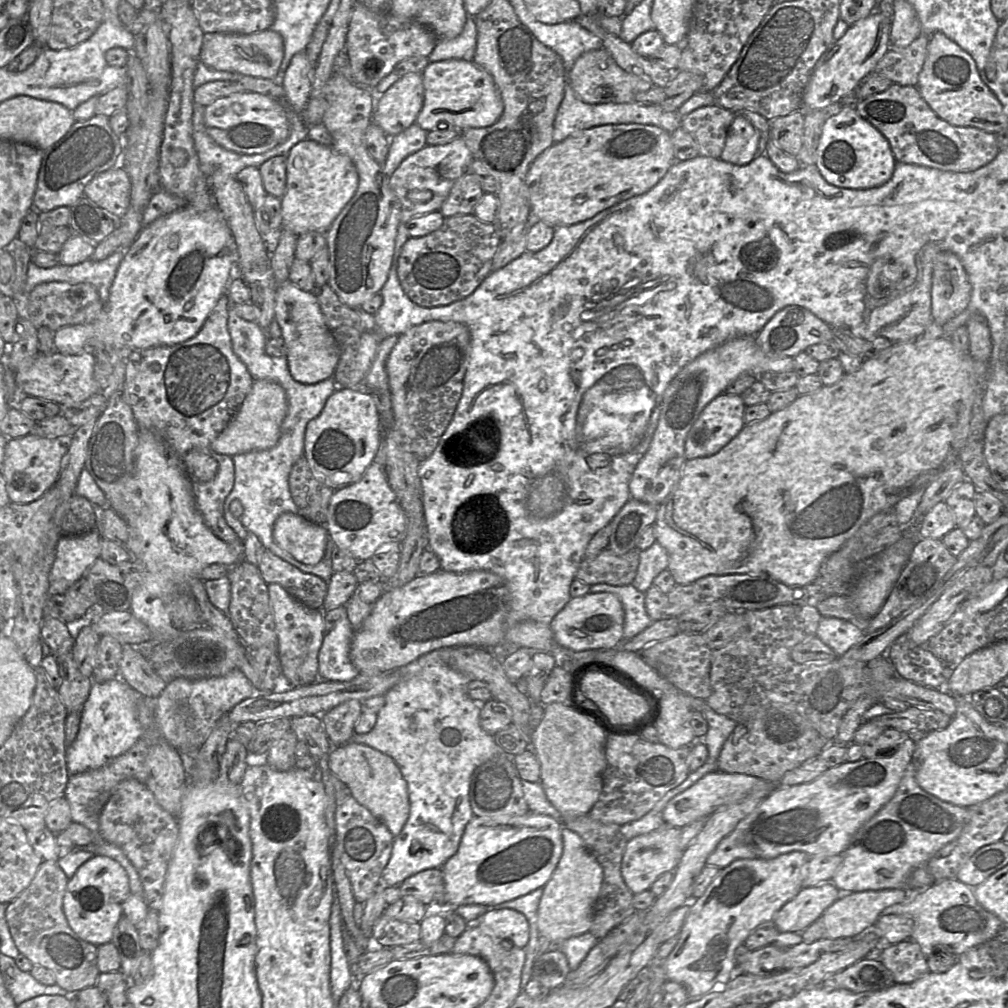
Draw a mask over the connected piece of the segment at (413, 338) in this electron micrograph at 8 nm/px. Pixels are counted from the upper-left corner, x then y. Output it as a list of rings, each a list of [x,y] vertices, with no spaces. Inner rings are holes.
[[[432,320],[420,325],[411,327],[404,333],[398,336],[398,340],[391,350],[387,360],[386,360],[386,371],[388,375],[390,397],[393,410],[393,429],[399,431],[404,438],[404,450],[413,453],[420,462],[426,460],[437,447],[440,438],[447,429],[449,423],[451,422],[453,415],[455,413],[457,404],[461,398],[463,390],[463,380],[468,366],[469,358],[471,353],[471,336],[468,328],[459,322],[454,321],[438,321]]]

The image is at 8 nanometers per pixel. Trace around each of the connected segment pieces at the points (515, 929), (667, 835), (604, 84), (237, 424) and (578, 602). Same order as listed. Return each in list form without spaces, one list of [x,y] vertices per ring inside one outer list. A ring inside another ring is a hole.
[[[490,908],[474,923],[488,928],[502,940],[504,949],[525,948],[530,939],[529,922],[525,915],[514,909]]]
[[[664,826],[627,841],[621,863],[621,874],[633,895],[649,890],[662,874],[675,870],[684,851],[680,849],[680,834],[679,828]]]
[[[603,47],[585,52],[577,58],[568,72],[568,83],[577,97],[589,104],[632,103],[637,93],[653,86],[648,79],[624,71]]]
[[[255,380],[249,394],[233,418],[211,443],[211,449],[232,457],[237,454],[274,447],[279,440],[287,408],[287,396],[282,386],[269,380]]]
[[[587,593],[571,598],[549,624],[555,641],[573,651],[613,649],[623,640],[624,610],[612,593]]]

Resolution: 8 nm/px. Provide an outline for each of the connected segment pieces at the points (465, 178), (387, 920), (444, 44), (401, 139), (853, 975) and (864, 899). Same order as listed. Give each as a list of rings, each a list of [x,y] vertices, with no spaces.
[[[466,172],[455,181],[440,208],[440,212],[445,218],[473,214],[474,207],[483,197],[483,194],[484,191],[476,175]]]
[[[382,914],[372,930],[372,943],[391,948],[408,945],[421,938],[421,924],[403,922]]]
[[[468,16],[462,32],[452,39],[438,39],[428,56],[430,62],[449,59],[472,61],[477,43],[477,29],[474,17]]]
[[[416,123],[391,137],[389,152],[384,166],[384,173],[389,177],[398,168],[401,162],[409,155],[421,150],[427,145],[427,132]]]
[[[869,956],[827,976],[819,986],[827,990],[845,989],[860,993],[883,990],[895,983],[886,966],[877,957]]]
[[[883,889],[842,893],[840,898],[829,906],[822,916],[824,938],[838,939],[854,937],[871,929],[883,911],[895,904],[905,902],[910,893],[906,889]]]

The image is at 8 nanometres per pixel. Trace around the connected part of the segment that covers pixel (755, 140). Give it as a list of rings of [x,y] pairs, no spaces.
[[[736,114],[725,141],[720,159],[735,165],[746,165],[758,154],[759,133],[741,114]]]

